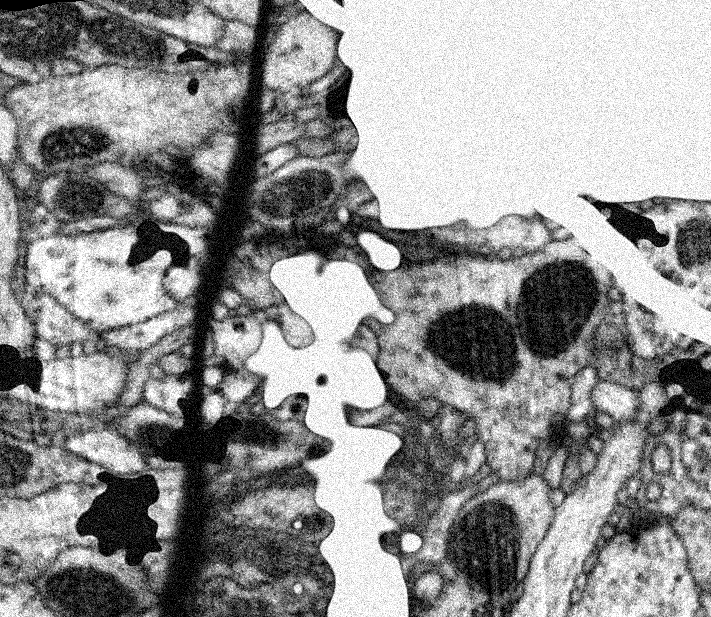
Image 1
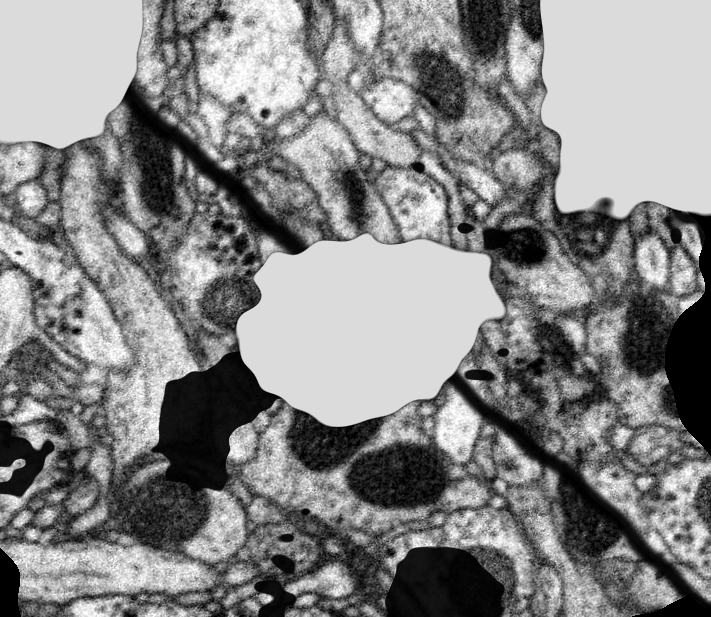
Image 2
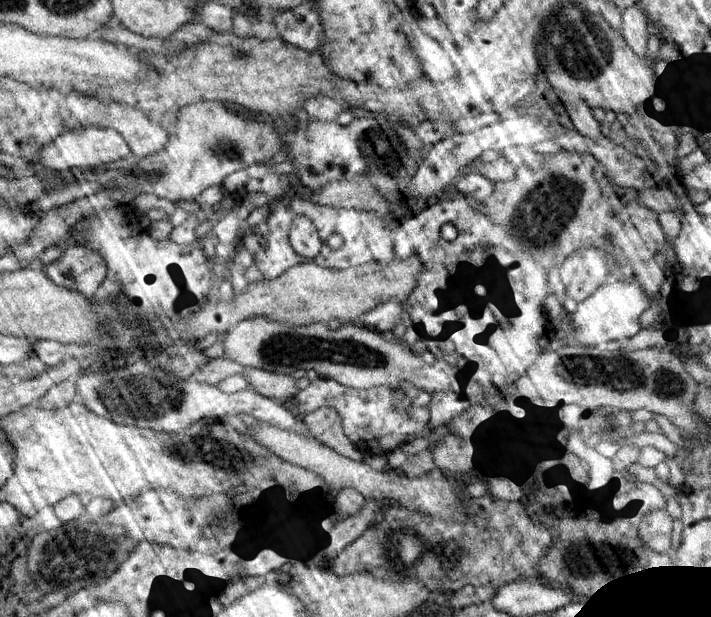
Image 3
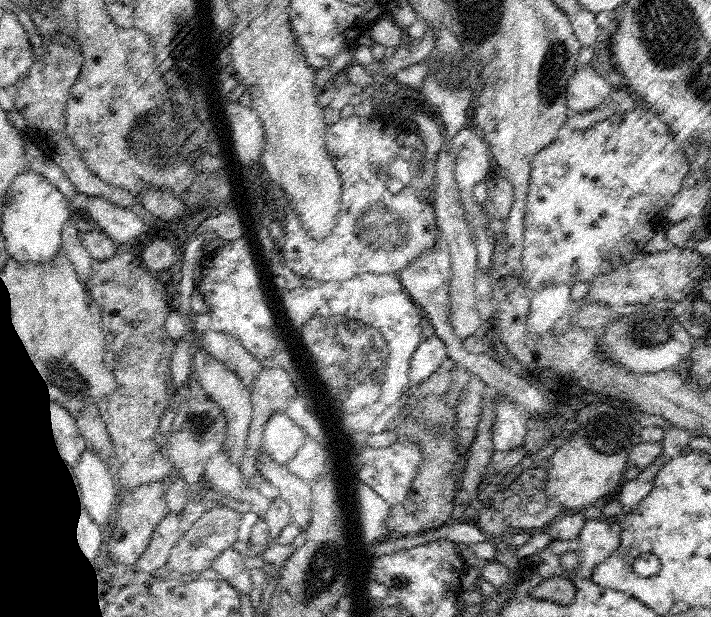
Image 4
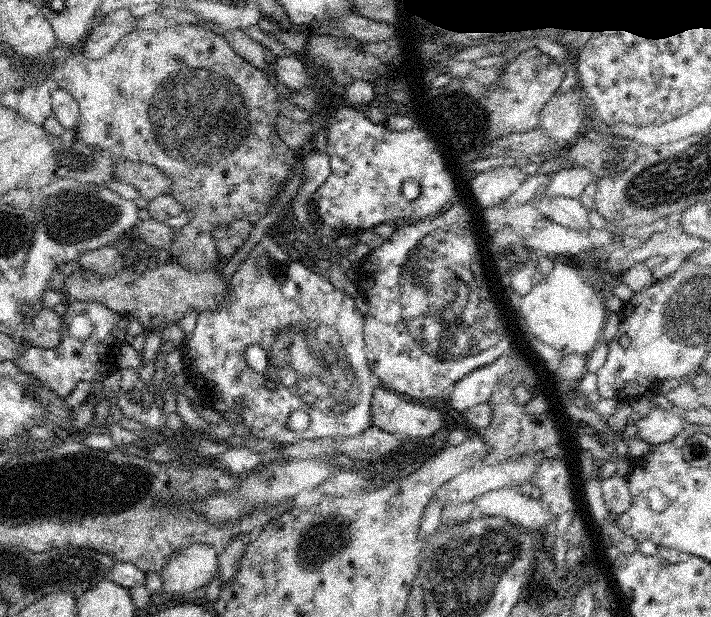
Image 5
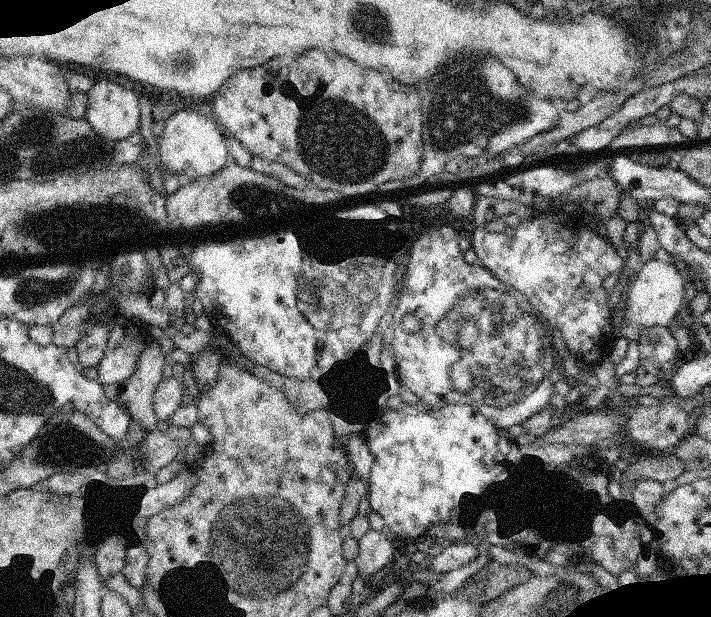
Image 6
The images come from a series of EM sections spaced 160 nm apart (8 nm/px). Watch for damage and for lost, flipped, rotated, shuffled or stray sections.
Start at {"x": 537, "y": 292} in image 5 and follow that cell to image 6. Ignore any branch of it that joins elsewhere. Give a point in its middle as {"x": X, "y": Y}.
{"x": 653, "y": 298}

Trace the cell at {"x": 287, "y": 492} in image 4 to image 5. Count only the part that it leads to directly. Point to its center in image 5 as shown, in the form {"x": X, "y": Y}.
{"x": 568, "y": 212}

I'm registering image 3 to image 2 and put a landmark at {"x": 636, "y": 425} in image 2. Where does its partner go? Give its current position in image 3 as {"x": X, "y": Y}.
{"x": 639, "y": 529}

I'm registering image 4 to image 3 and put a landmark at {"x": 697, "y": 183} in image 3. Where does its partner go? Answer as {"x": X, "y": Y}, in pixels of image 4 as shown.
{"x": 489, "y": 555}

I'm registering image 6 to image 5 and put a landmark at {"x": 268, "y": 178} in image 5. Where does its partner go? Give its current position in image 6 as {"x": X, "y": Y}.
{"x": 314, "y": 473}

